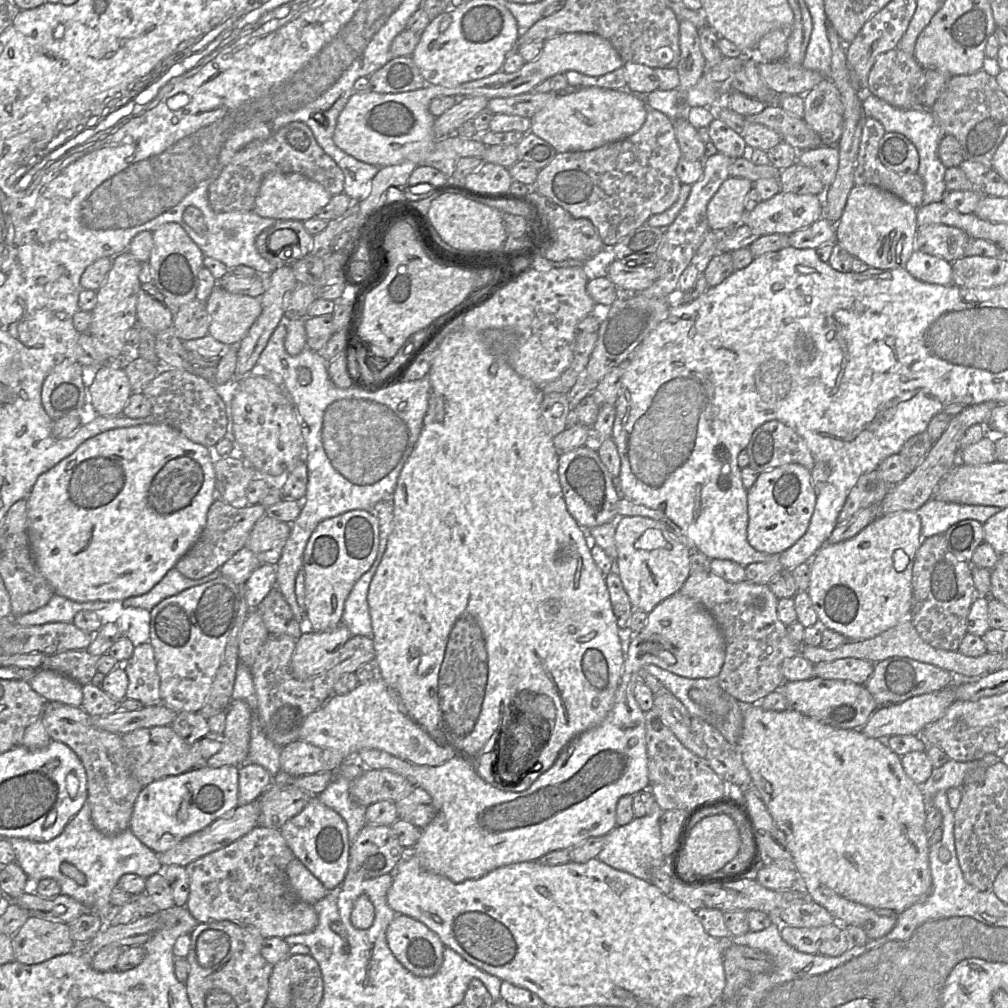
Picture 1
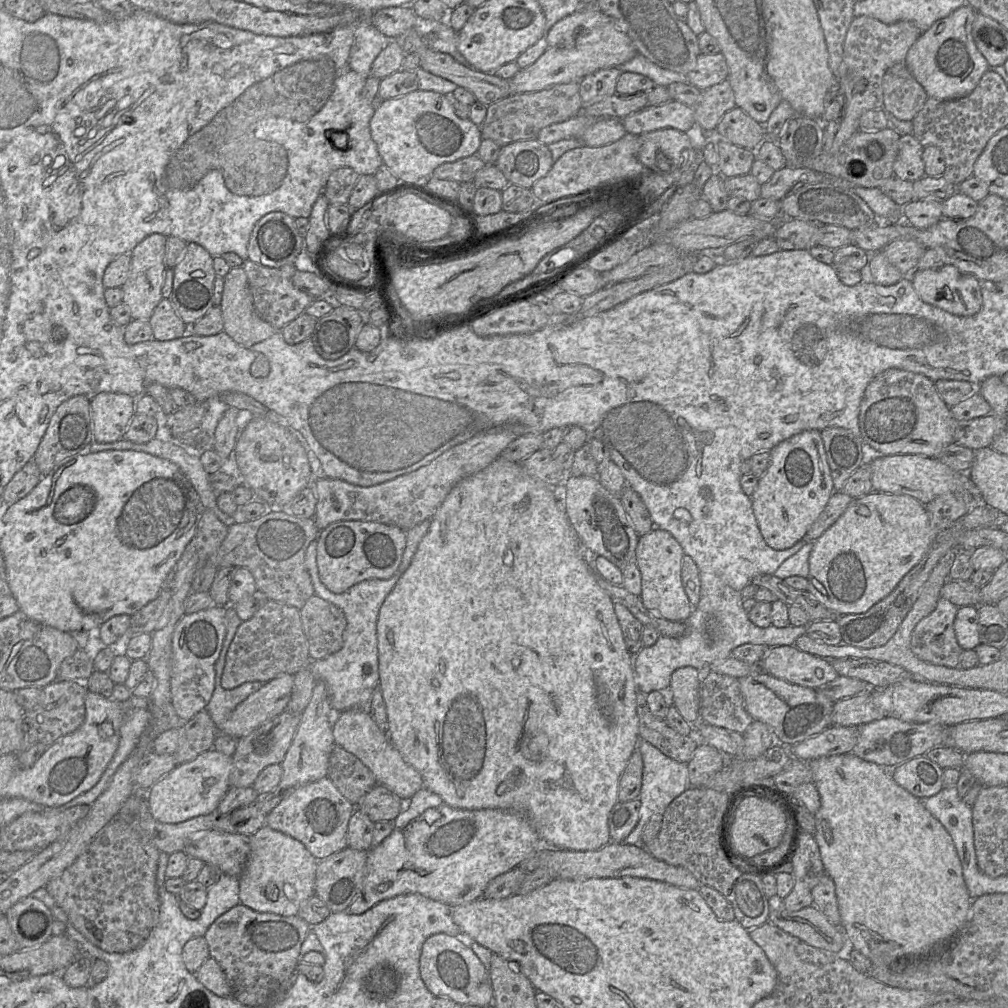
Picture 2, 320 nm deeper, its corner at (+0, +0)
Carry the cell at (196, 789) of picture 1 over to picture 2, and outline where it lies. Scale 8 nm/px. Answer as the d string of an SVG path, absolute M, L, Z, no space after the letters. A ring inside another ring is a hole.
M214 748L194 760L178 764L147 791L147 804L152 816L161 823L177 824L192 818L215 813L229 790L232 757Z

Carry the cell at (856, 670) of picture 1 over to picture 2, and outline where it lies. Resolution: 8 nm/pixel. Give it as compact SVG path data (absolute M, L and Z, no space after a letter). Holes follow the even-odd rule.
M775 646L760 661L764 672L804 687L817 689L839 675L830 660L792 646Z

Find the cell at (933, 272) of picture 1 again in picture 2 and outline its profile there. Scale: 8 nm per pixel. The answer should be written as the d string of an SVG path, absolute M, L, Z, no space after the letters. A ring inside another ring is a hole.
M953 265L918 270L909 275L920 299L956 316L972 316L982 307L981 281L971 274L961 272Z

